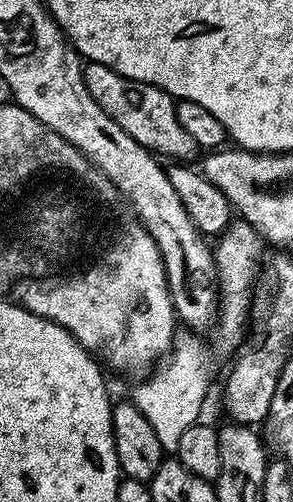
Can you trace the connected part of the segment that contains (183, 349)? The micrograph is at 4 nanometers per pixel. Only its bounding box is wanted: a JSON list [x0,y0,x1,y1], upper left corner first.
[133,331,215,451]

